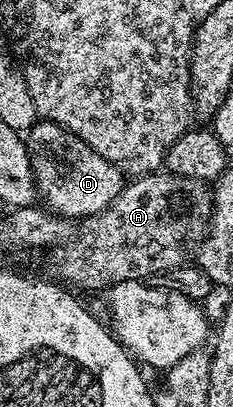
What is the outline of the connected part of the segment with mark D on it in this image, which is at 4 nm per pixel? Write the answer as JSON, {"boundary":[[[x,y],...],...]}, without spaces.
{"boundary":[[[38,120],[27,131],[27,145],[33,178],[37,182],[37,193],[40,201],[52,213],[59,214],[62,218],[84,220],[106,210],[121,195],[121,167],[103,160],[99,152],[83,144],[83,140],[79,140],[79,136],[75,136],[67,128],[54,122]]]}

